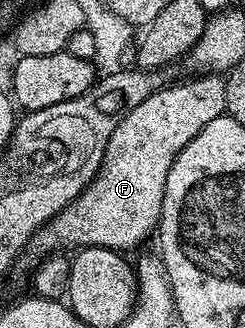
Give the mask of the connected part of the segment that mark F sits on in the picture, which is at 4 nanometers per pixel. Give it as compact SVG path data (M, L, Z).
M195 74L190 78L192 80L187 80L184 84L171 84L168 88L156 87L155 92L149 94L145 102L141 102L141 106L133 106L133 110L129 110L123 115L121 122L117 122L105 146L97 175L75 199L75 203L62 208L42 229L43 244L51 248L47 250L58 249L55 247L62 240L68 240L74 246L112 248L117 253L127 254L130 253L130 248L137 247L150 232L152 235L158 229L165 198L165 178L169 178L169 170L177 154L181 154L181 150L185 150L185 146L189 146L189 142L193 142L193 138L197 138L197 134L205 130L205 126L209 126L213 118L226 113L226 86L222 75Z

